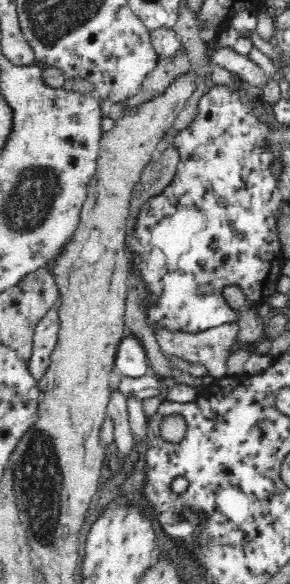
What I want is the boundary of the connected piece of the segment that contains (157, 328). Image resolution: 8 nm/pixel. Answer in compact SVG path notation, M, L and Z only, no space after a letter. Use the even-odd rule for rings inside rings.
M151 320L152 332L156 335L160 350L166 356L175 355L191 362L198 362L204 365L208 371L208 380L217 379L226 375L226 362L230 357L230 351L234 340L236 340L239 326L237 322L226 322L220 326L214 326L210 330L192 334L182 330L170 330L166 328L159 320Z

